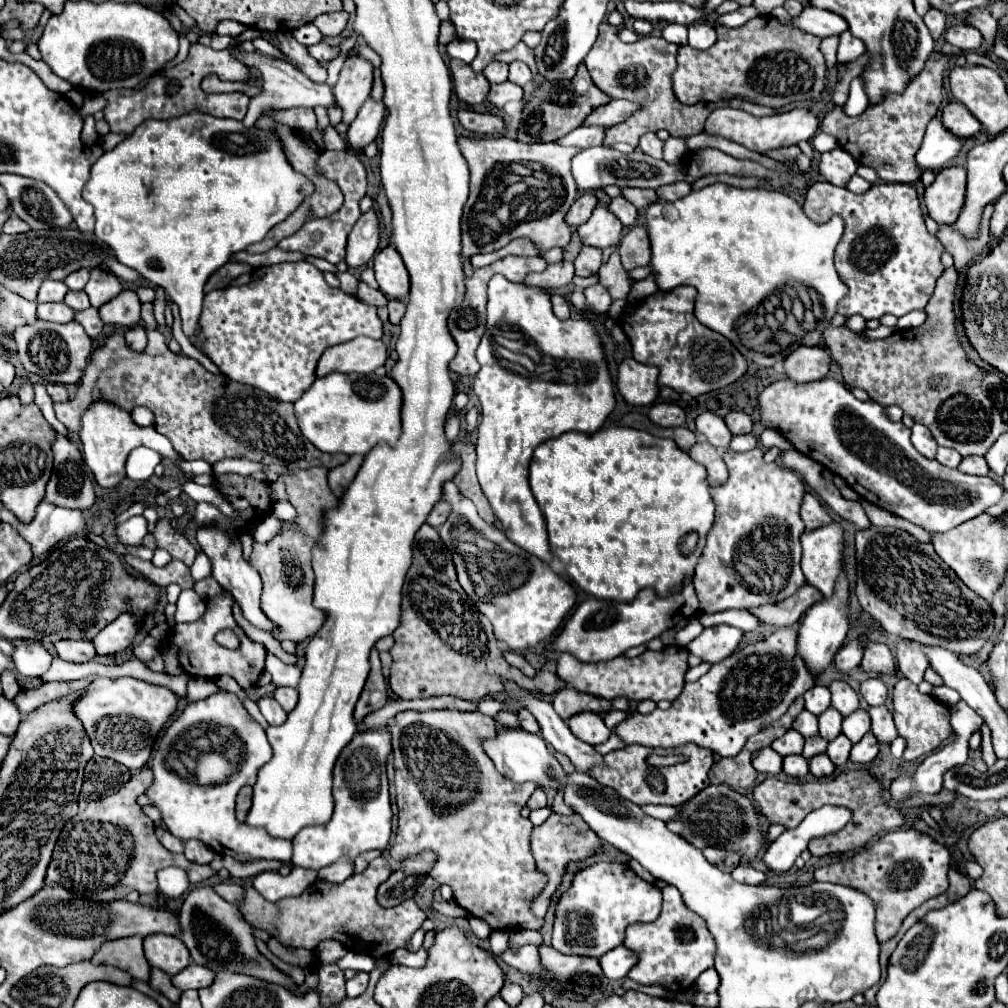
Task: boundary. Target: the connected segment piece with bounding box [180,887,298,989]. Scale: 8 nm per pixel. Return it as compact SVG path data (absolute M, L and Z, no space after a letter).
M196 887L192 889L184 905L180 909L180 927L182 927L182 943L188 947L192 961L196 965L204 965L212 971L232 971L232 973L244 973L252 975L270 983L288 985L290 989L298 989L290 977L280 973L270 965L266 957L262 957L254 945L252 927L240 919L242 915L232 907L228 901L224 901L212 887Z

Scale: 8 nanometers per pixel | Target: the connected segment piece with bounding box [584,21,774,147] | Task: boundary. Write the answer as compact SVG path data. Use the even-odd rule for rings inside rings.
M602 23L600 25L600 35L594 43L594 47L590 49L590 53L584 57L584 65L588 67L588 73L594 81L594 85L600 87L600 91L604 91L606 95L610 95L612 99L628 99L634 103L640 103L642 109L636 113L636 117L626 119L620 125L614 125L612 129L608 129L606 133L606 141L604 145L614 145L618 141L624 141L632 147L638 145L640 135L648 133L648 131L658 131L658 129L666 129L672 137L690 137L690 135L698 135L704 131L704 121L706 117L718 109L718 107L734 107L734 109L742 109L754 117L764 117L764 115L772 115L774 111L768 107L760 107L760 105L752 105L748 101L740 101L740 99L730 99L730 101L718 101L718 103L696 103L696 105L682 105L680 101L676 101L674 93L672 93L672 71L676 69L676 51L678 45L668 43L662 37L640 37L638 43L630 45L630 43L622 43L618 33L620 29L624 29L624 23L614 27L610 23Z

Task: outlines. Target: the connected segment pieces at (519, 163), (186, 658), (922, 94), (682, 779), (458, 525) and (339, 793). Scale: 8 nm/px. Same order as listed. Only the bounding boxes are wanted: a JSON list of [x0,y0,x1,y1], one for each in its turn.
[[458,137,580,257],[164,593,264,689],[822,55,952,183],[590,745,714,805],[438,483,576,651],[292,729,392,869]]

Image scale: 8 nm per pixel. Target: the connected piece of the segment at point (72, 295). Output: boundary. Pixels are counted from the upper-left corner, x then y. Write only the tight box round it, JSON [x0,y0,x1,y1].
[64,291,90,311]

